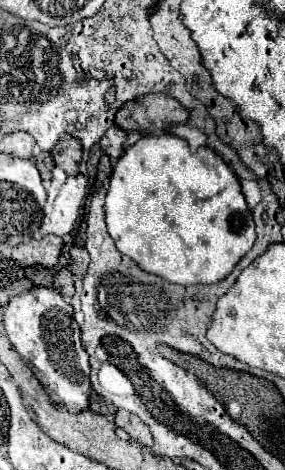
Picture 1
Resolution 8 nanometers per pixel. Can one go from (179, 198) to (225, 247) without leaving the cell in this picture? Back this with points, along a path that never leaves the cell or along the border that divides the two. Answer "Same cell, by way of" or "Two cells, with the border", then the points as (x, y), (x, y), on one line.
Same cell, by way of (204, 223)

